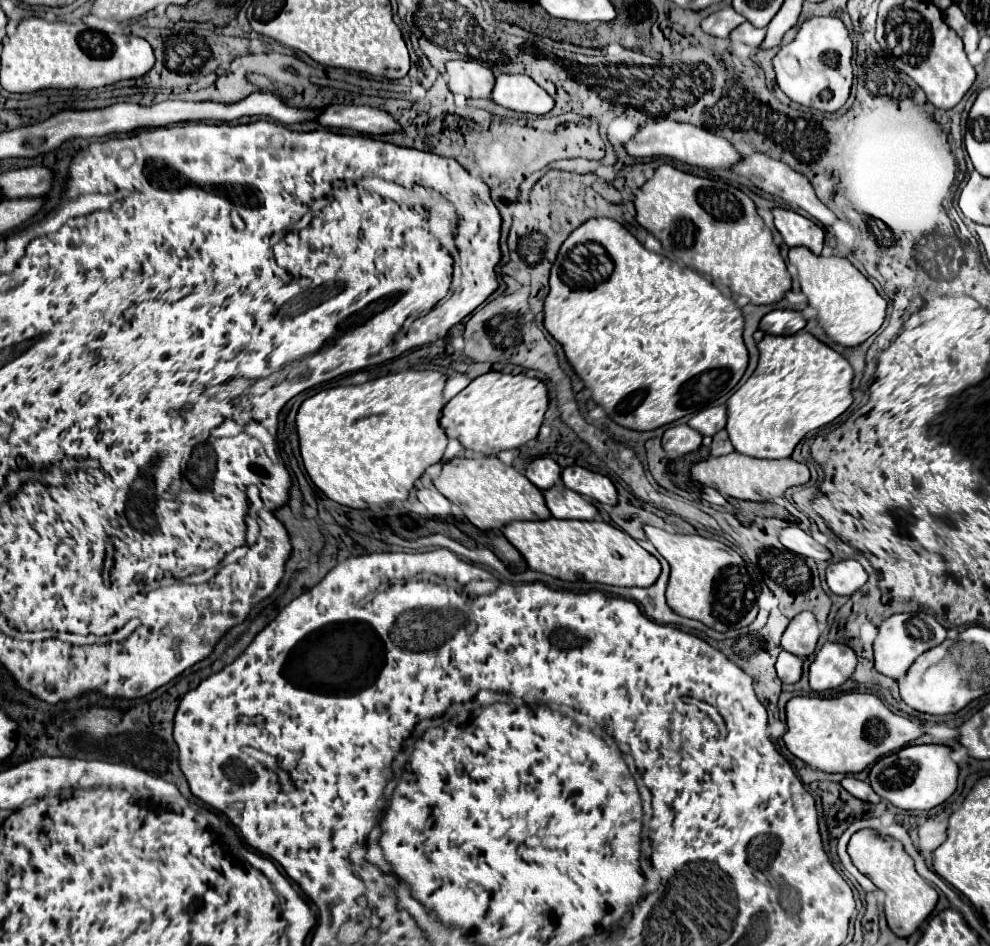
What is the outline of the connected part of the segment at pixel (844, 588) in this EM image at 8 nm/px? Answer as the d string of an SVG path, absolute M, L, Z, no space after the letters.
M842 560L830 564L826 570L826 582L834 594L852 596L858 588L862 588L868 580L866 570L858 560Z

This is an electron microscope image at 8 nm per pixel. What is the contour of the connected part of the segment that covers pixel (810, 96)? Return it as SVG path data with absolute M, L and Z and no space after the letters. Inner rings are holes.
M814 16L806 20L800 26L796 38L790 44L782 46L780 52L774 56L776 82L790 100L808 108L834 112L842 108L842 104L848 100L848 94L850 94L852 52L854 52L854 44L852 44L850 32L840 18ZM822 90L832 90L832 100L822 102L820 100Z

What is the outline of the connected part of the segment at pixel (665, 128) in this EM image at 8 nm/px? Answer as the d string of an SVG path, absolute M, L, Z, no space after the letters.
M674 120L646 122L636 132L636 136L624 144L624 150L632 158L670 156L674 160L682 160L682 162L702 166L702 168L730 168L732 164L736 164L736 160L740 160L740 154L736 152L736 148L732 148L732 144L728 144L728 140L724 140L724 138L704 130L704 128L696 128L694 124L674 122Z

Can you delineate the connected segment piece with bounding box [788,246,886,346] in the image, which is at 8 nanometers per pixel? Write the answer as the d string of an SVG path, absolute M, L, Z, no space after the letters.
M790 248L788 262L796 266L798 280L808 304L818 312L818 320L828 336L842 346L866 342L886 318L886 300L876 292L872 282L862 276L846 258L816 256L808 248Z

